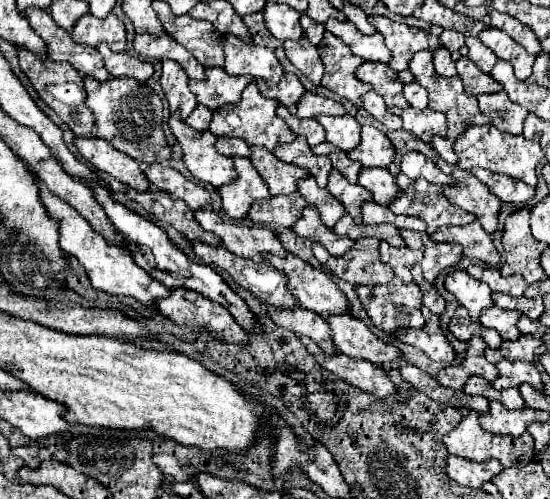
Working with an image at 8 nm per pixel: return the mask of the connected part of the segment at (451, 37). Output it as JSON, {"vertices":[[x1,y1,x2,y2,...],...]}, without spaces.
{"vertices":[[445,29,441,33,441,41,443,41,443,45,445,45,445,49,449,53,455,53,455,51,459,51,465,45,465,35,461,35,457,31,451,31,451,29]]}

